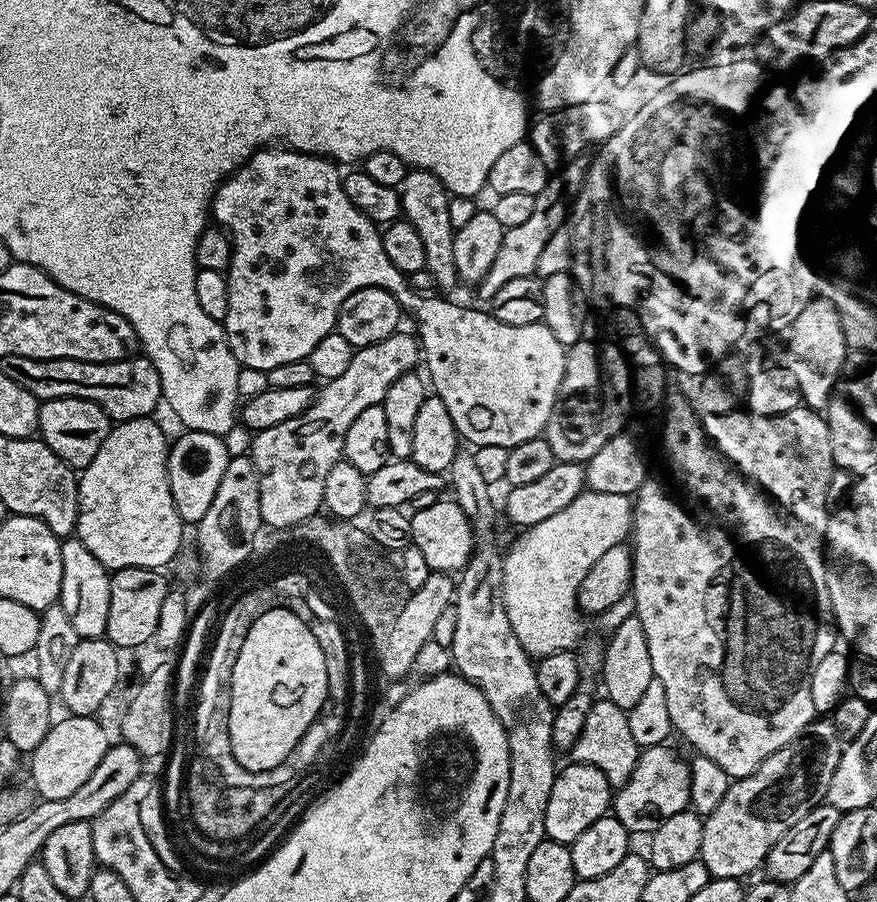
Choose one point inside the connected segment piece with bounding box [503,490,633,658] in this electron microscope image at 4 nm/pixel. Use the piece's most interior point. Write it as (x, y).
(542, 572)

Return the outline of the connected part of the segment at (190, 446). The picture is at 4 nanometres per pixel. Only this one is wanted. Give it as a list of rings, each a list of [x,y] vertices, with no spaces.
[[[182,431],[171,441],[168,449],[168,481],[170,494],[174,498],[174,506],[185,525],[195,526],[200,523],[202,514],[210,510],[210,502],[214,502],[214,493],[222,482],[222,474],[226,471],[226,462],[230,459],[223,439],[205,432]]]

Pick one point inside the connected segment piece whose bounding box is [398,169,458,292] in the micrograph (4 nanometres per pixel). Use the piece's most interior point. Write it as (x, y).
(424, 200)

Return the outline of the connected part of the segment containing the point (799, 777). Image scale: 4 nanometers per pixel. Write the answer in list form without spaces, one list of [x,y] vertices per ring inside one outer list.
[[[817,718],[806,725],[802,734],[794,738],[782,750],[770,754],[766,762],[762,762],[754,770],[754,774],[743,776],[740,780],[732,780],[726,794],[722,794],[722,802],[714,806],[710,815],[703,817],[701,862],[706,866],[709,877],[721,880],[730,878],[740,880],[748,876],[756,867],[763,865],[768,859],[770,850],[794,826],[794,822],[802,822],[810,810],[825,803],[830,790],[830,778],[834,778],[834,770],[838,770],[840,753],[842,751],[842,737],[836,731],[835,724],[828,718]]]

